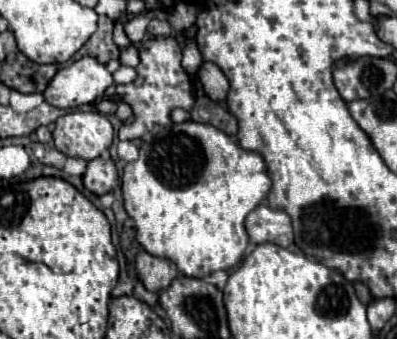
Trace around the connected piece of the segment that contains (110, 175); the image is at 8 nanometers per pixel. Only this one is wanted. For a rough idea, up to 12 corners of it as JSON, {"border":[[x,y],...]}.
{"border":[[109,156],[87,162],[83,184],[101,196],[111,192],[117,168]]}

